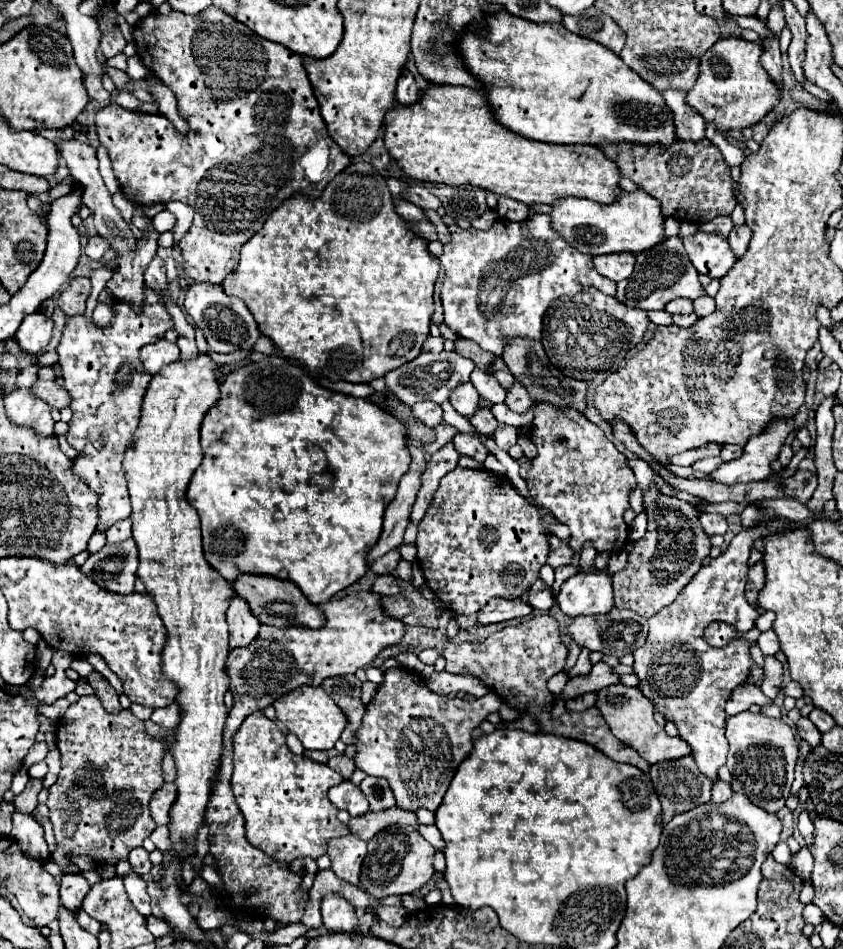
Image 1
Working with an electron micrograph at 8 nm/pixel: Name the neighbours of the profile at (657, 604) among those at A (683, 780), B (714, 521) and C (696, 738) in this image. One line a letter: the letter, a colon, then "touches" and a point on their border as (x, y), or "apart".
A: apart
B: touches (702, 525)
C: touches (677, 594)

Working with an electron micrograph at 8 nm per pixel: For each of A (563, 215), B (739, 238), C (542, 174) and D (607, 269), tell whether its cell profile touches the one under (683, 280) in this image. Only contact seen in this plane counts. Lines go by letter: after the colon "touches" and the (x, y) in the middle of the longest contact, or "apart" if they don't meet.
A: touches (650, 247)
B: apart
C: apart
D: touches (631, 272)

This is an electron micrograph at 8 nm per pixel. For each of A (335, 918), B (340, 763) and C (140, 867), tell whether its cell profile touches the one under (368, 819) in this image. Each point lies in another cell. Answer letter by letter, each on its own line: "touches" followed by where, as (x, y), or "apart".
A: apart
B: apart
C: apart

